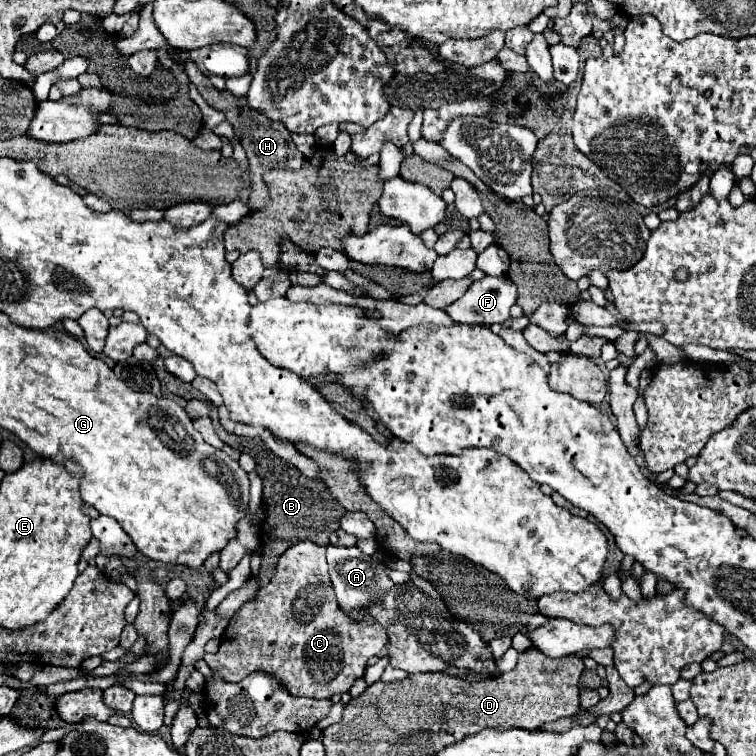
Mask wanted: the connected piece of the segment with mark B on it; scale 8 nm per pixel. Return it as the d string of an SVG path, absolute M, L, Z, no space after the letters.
M241 439L237 449L241 453L249 453L255 459L255 471L263 479L263 503L267 509L267 519L263 523L263 551L259 573L259 583L263 585L275 573L281 553L285 553L285 549L293 547L297 541L309 539L317 545L327 545L329 535L339 529L339 521L345 515L345 507L331 495L329 487L323 481L309 479L297 473L293 465L273 455L265 445L259 445L259 441Z

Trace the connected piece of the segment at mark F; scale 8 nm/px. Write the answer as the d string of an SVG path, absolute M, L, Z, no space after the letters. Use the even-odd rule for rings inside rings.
M483 277L455 303L447 305L447 313L455 323L495 325L509 319L509 309L517 301L517 285L507 277Z

